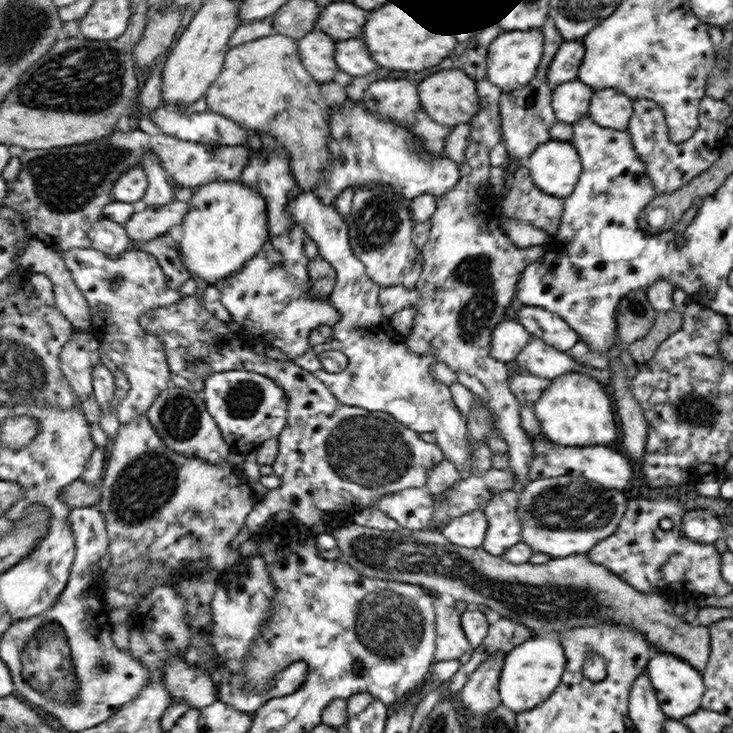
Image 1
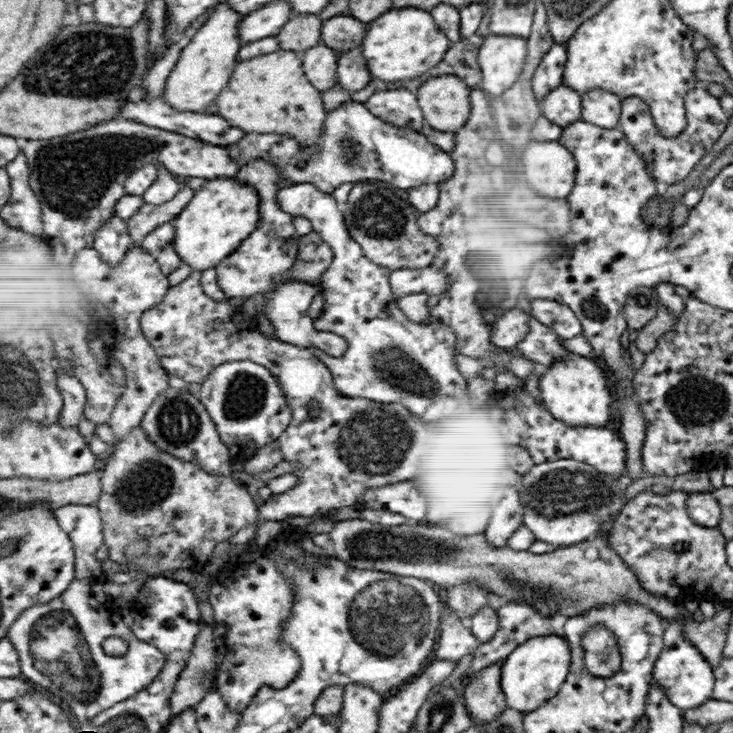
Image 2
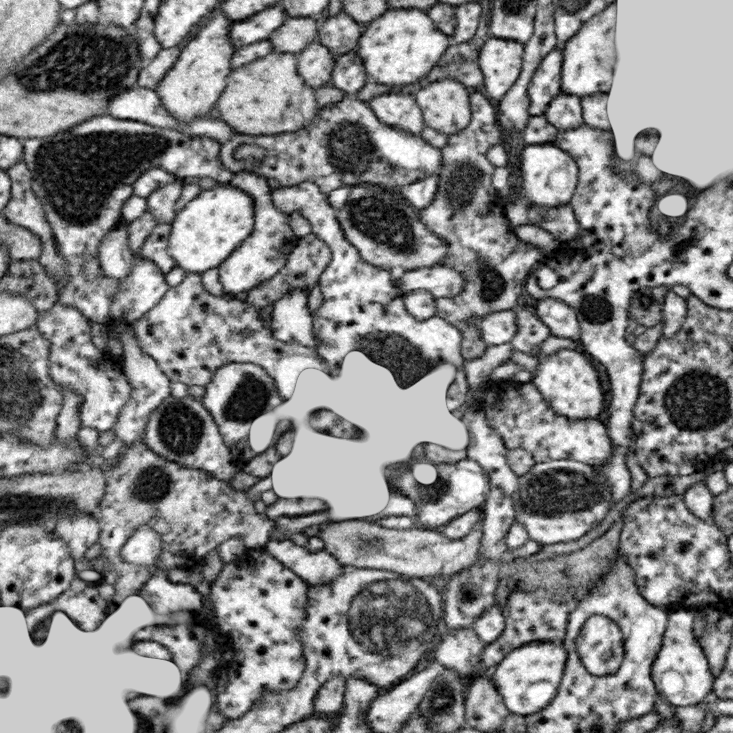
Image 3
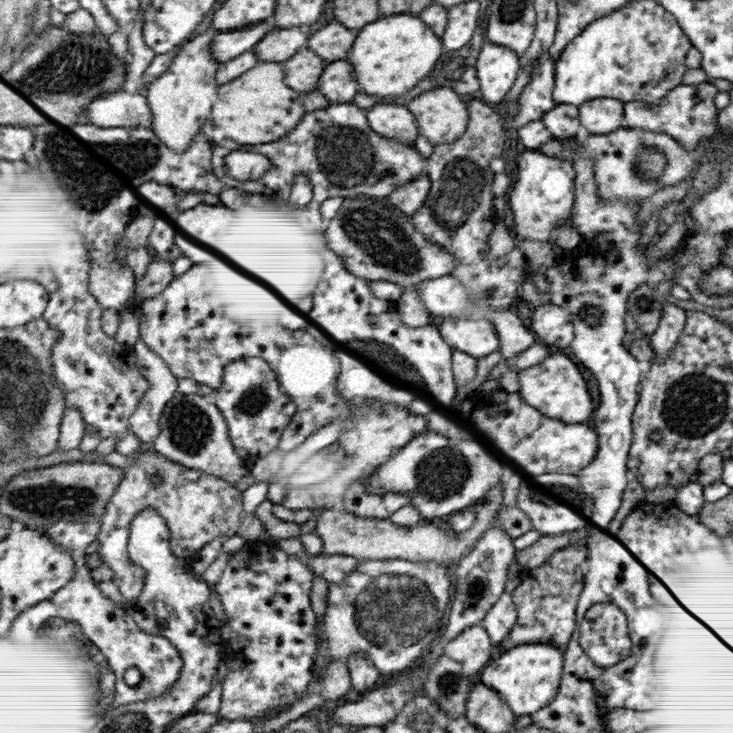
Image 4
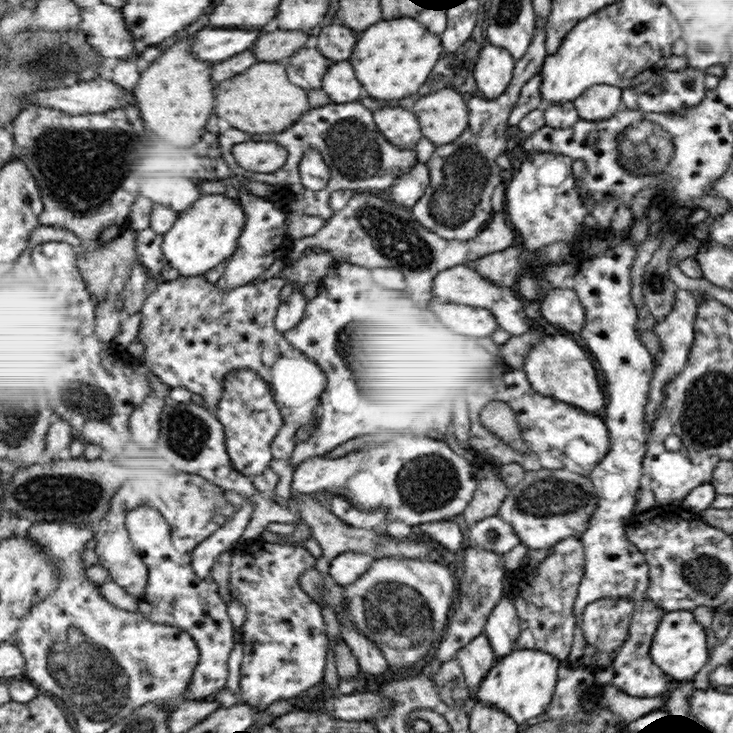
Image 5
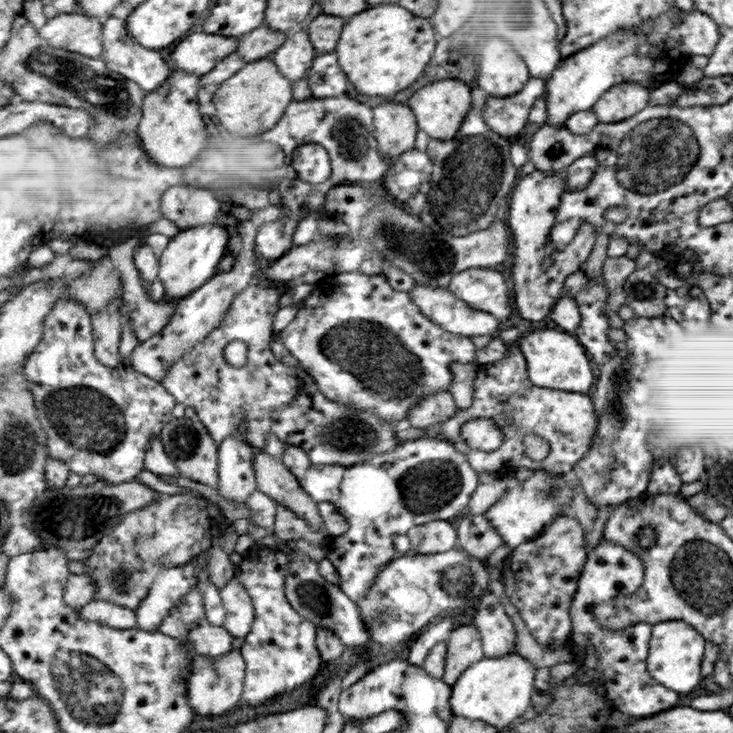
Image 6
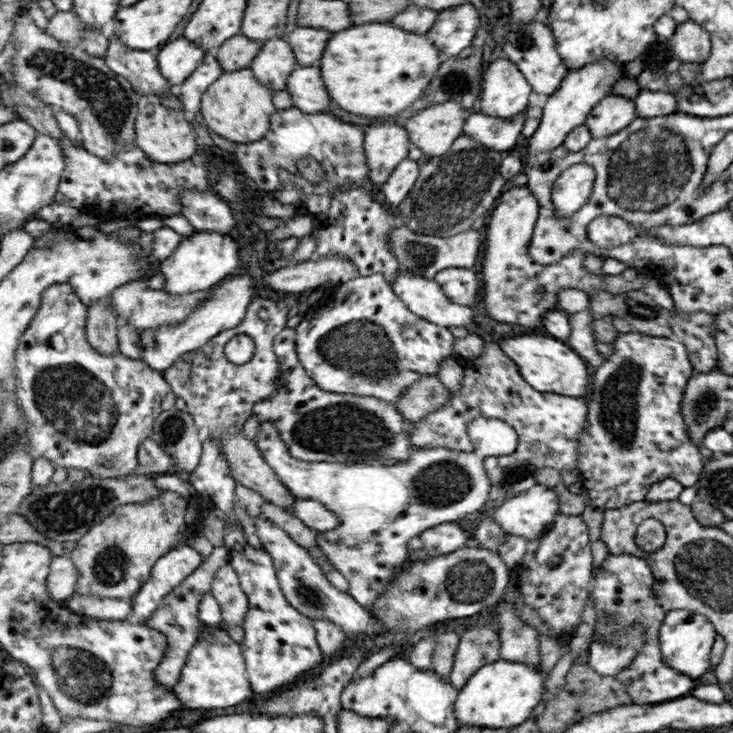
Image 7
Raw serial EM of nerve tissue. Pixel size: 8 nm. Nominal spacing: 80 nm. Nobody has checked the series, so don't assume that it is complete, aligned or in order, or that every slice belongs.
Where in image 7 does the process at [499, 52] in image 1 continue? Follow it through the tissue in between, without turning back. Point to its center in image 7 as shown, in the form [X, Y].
[504, 94]

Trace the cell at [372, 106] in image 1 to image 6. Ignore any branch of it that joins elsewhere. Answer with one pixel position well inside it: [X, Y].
[396, 127]

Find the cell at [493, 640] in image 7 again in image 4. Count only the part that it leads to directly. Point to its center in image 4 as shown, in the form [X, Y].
[473, 648]

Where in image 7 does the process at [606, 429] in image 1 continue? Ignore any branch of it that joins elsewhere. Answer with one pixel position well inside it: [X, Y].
[547, 365]

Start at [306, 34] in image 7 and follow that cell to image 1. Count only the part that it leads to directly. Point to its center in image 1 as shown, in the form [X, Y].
[343, 20]

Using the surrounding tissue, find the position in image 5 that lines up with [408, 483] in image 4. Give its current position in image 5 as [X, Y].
[396, 490]

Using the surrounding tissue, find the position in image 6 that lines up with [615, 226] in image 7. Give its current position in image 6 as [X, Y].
[624, 208]

